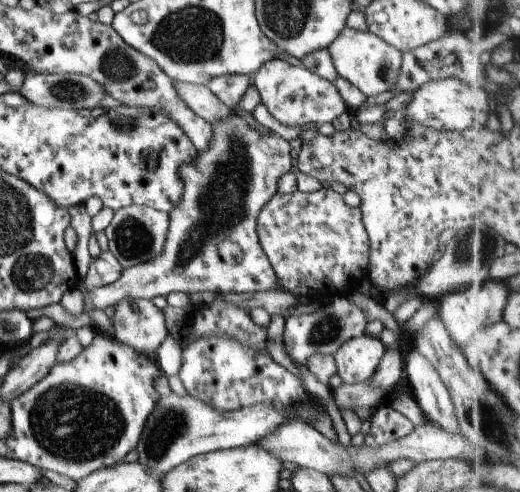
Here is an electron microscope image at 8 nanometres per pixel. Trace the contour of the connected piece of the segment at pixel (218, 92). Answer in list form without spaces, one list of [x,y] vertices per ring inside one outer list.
[[[221,75],[213,77],[206,86],[232,110],[238,106],[246,90],[254,83],[255,78],[245,75]]]

